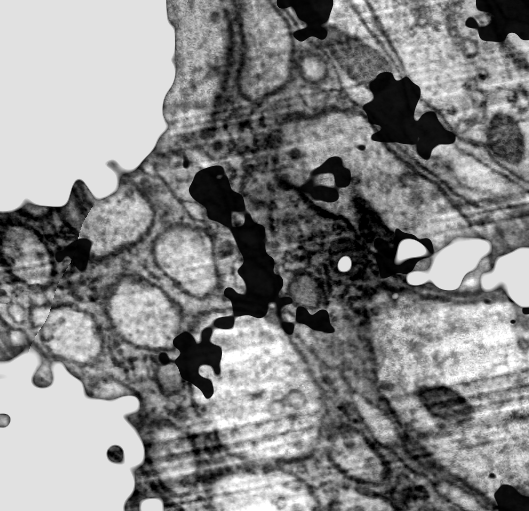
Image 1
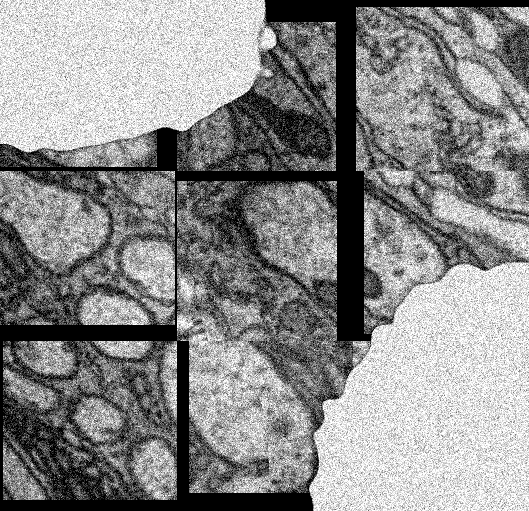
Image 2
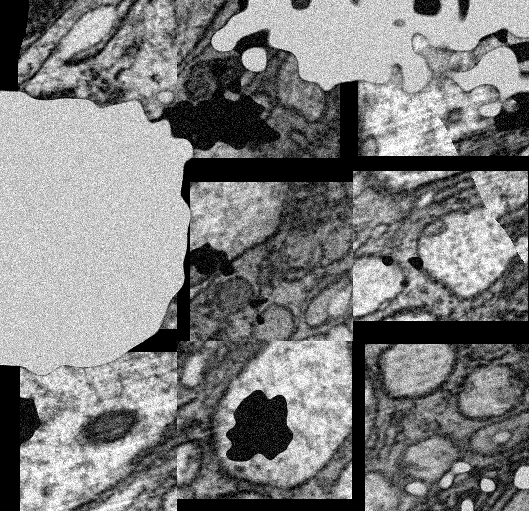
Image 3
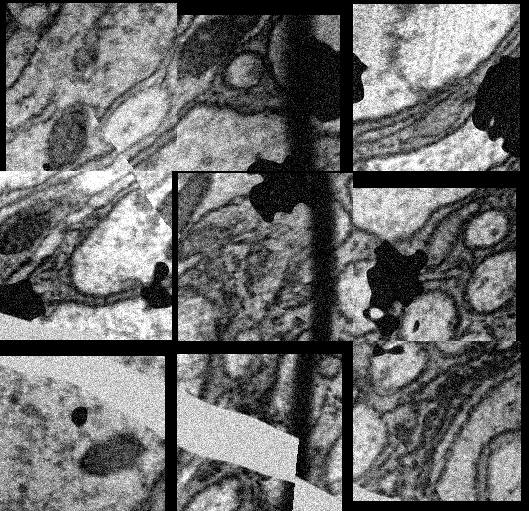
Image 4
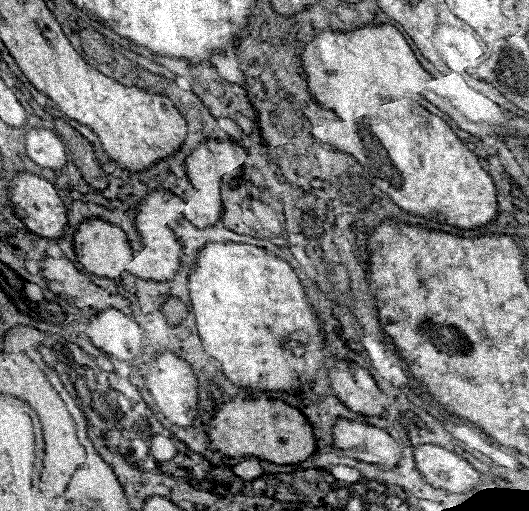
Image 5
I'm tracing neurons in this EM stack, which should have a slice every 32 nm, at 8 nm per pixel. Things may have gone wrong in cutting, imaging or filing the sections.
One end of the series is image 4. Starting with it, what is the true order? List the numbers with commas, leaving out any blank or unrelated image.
4, 5, 1, 2, 3

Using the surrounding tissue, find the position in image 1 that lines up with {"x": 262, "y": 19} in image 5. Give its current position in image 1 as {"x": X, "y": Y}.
{"x": 226, "y": 101}

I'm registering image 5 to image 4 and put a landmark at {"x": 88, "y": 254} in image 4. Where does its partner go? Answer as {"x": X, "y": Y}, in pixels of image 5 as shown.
{"x": 477, "y": 181}

